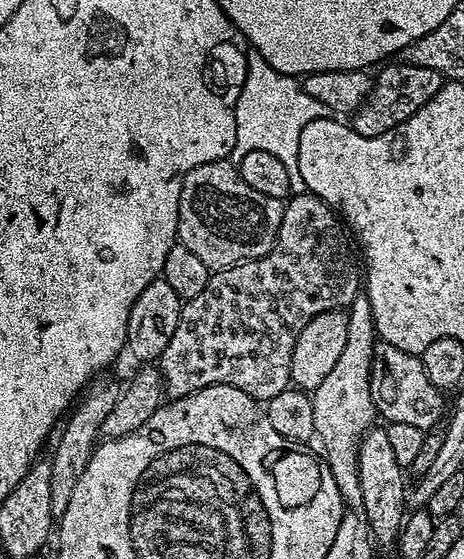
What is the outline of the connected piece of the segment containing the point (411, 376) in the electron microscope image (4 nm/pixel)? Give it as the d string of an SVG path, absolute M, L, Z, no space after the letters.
M383 343L377 344L376 355L372 358L372 378L370 379L370 395L376 404L377 414L381 418L385 417L388 423L411 423L412 426L418 427L425 431L437 428L441 424L442 418L446 413L446 401L442 398L441 390L435 389L426 375L426 367L420 361L419 356L415 353L398 351L394 347Z

